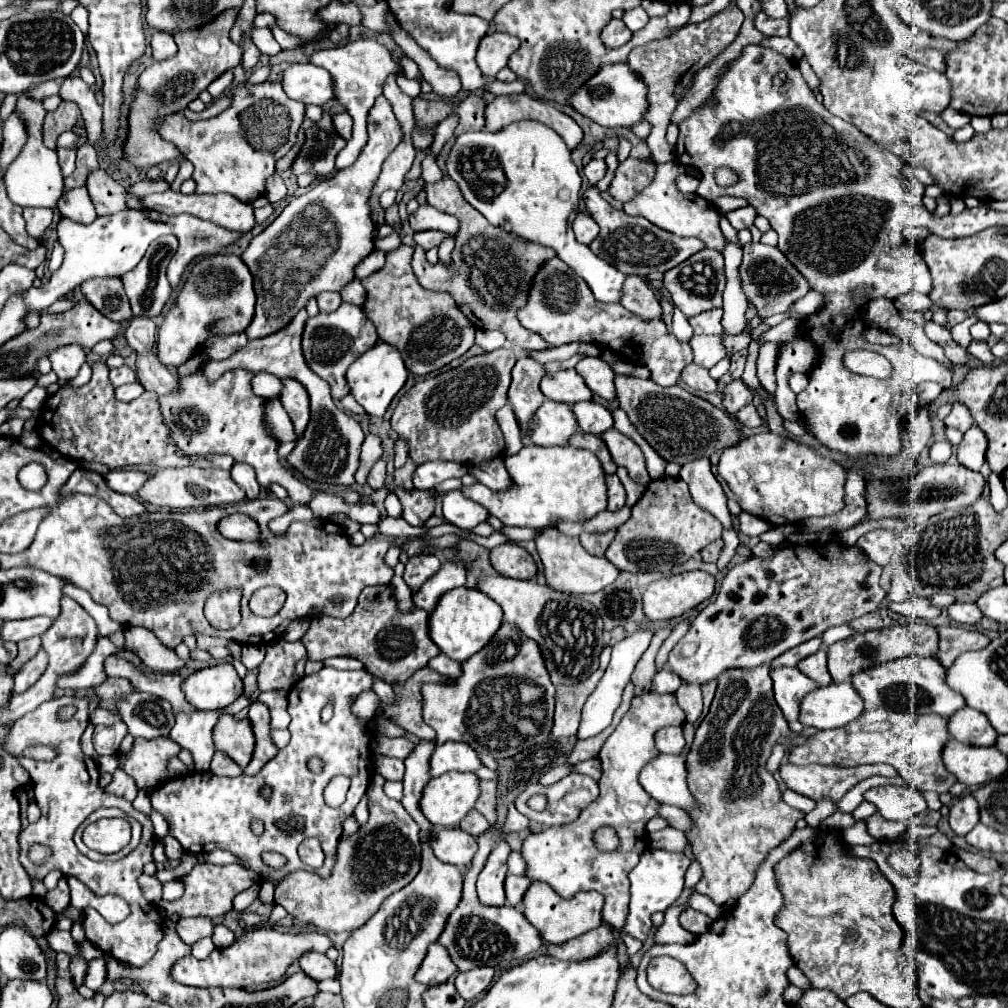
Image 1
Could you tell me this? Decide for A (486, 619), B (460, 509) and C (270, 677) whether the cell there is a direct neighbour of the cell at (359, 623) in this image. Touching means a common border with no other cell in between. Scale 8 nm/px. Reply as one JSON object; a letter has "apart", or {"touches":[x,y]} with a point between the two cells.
{"A":{"touches":[429,634]},"B":"apart","C":{"touches":[304,646]}}

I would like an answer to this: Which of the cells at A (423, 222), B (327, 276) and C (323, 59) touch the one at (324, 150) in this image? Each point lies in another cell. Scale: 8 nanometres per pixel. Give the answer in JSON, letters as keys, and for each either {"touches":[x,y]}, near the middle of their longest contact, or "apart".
{"A":"apart","B":{"touches":[328,175]},"C":{"touches":[338,153]}}

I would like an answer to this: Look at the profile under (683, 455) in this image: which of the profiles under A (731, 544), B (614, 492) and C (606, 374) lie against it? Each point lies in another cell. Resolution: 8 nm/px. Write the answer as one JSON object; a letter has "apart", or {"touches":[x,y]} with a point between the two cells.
{"A":"apart","B":"apart","C":{"touches":[614,386]}}

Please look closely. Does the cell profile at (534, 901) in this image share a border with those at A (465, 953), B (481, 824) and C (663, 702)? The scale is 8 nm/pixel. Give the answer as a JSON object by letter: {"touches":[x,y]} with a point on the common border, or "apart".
{"A":{"touches":[531,924]},"B":"apart","C":{"touches":[574,895]}}

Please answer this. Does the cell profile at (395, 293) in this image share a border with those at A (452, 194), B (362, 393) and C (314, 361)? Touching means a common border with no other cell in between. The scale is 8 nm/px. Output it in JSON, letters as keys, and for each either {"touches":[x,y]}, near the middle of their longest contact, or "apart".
{"A":{"touches":[439,291]},"B":{"touches":[399,352]},"C":{"touches":[370,322]}}

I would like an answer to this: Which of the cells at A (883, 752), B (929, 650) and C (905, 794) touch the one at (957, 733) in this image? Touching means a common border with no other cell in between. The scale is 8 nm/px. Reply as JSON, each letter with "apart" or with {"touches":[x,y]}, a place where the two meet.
{"A":{"touches":[947,728]},"B":"apart","C":"apart"}

